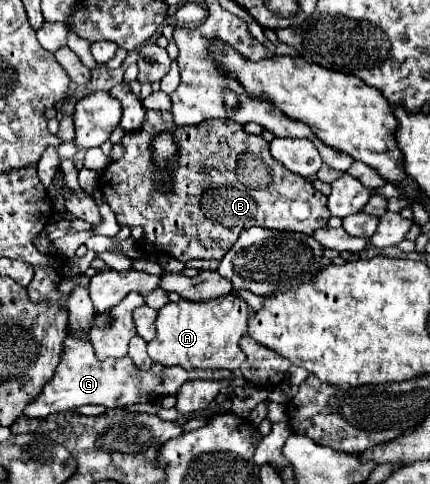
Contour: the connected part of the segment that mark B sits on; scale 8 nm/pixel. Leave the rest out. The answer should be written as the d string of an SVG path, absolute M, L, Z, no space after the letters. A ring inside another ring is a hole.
M147 111L145 123L141 125L141 129L139 129L137 133L133 133L133 135L125 135L125 137L123 137L123 147L125 147L123 157L117 159L117 161L113 161L113 163L109 163L107 169L105 169L105 171L101 173L101 177L99 177L99 187L101 187L103 195L105 195L111 211L115 213L115 217L117 217L117 221L119 221L121 225L129 225L129 227L141 225L141 227L145 229L145 241L143 241L143 243L145 243L145 247L147 247L149 251L169 253L171 257L175 257L175 259L179 259L179 261L183 261L183 263L189 261L189 259L217 259L217 261L223 259L223 255L225 255L225 253L233 247L233 243L237 241L239 233L241 233L243 229L249 229L249 227L255 227L255 225L265 227L265 229L295 231L295 233L313 235L313 231L319 229L319 227L325 227L325 225L327 225L327 219L331 217L331 215L329 215L329 209L327 209L327 197L321 195L319 191L315 191L309 181L301 179L299 175L293 175L291 171L285 171L285 167L281 167L281 163L277 163L277 161L269 155L269 143L267 143L261 135L249 135L249 133L245 133L245 131L243 131L243 125L239 125L239 123L225 123L225 119L211 119L211 121L199 123L199 125L179 127L179 125L173 123L173 117L171 117L169 111ZM161 133L169 133L169 135L175 139L175 143L177 143L177 157L169 163L169 171L167 171L167 179L169 179L169 183L173 185L173 187L169 187L169 191L161 191L161 187L157 187L157 171L159 171L159 167L157 167L157 163L155 163L155 159L153 159L153 157L155 157L155 151L151 149L151 147L153 147L153 137L157 137L157 135L161 135Z

